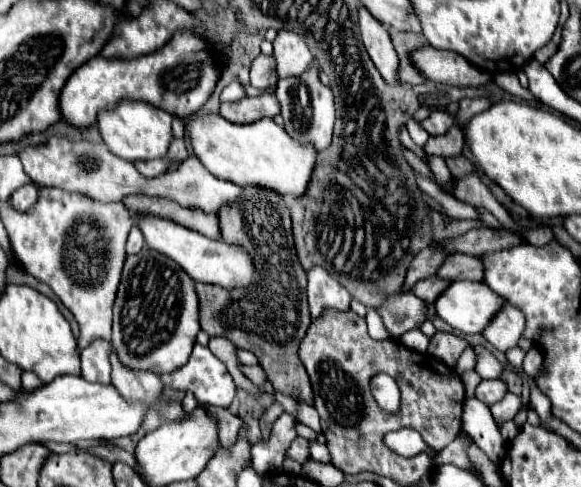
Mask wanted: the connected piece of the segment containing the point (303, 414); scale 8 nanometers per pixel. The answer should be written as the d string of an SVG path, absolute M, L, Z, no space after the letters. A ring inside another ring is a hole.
M299 402L295 418L297 418L297 422L301 422L301 424L313 428L315 432L319 432L319 414L317 414L317 410L313 406L309 406L305 402Z

